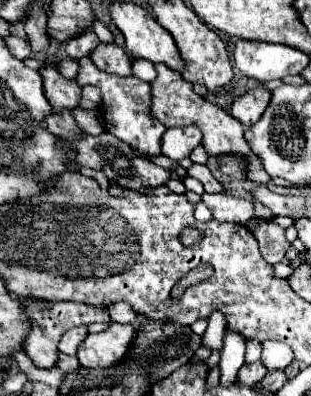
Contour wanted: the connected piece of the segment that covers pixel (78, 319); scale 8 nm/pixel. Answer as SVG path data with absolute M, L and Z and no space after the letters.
M21 300L25 312L31 318L31 334L25 340L25 352L31 356L37 368L57 368L59 362L59 340L61 336L75 326L93 324L93 322L111 322L107 308L93 308L77 302L47 302L47 300Z

